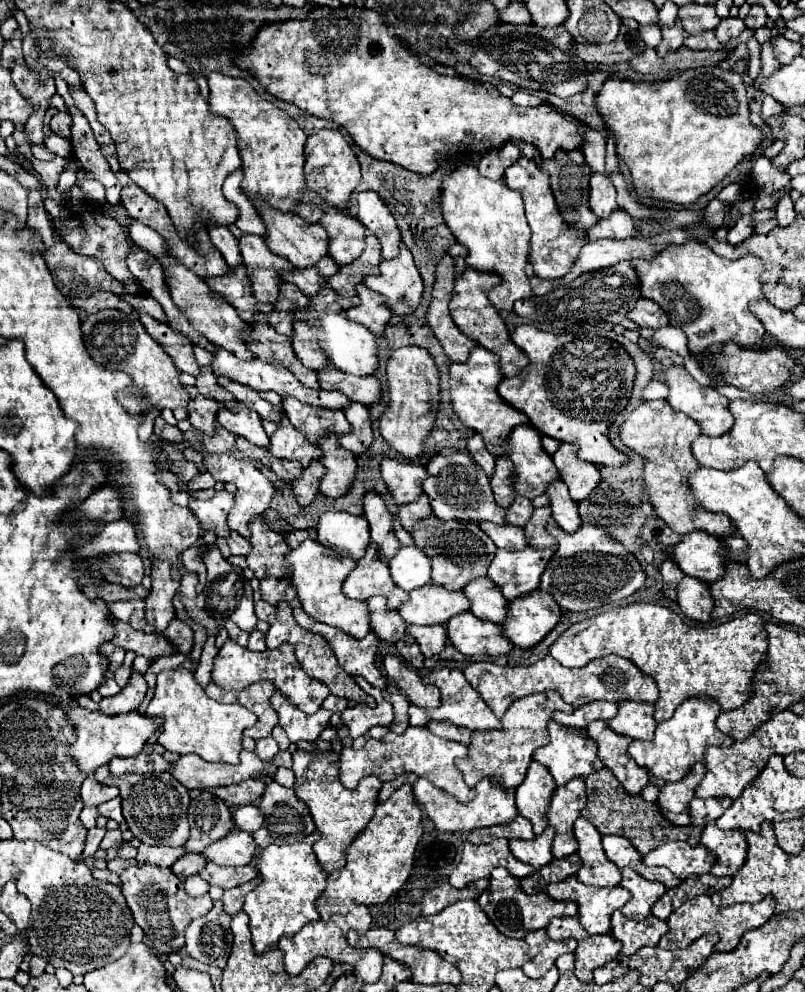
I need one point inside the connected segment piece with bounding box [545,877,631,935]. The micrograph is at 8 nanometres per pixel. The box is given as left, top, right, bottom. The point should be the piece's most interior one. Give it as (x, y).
(596, 905)

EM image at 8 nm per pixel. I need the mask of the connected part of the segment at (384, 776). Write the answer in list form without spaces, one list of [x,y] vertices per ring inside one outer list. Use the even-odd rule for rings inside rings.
[[[407,727],[407,731],[401,735],[389,731],[383,739],[367,739],[367,743],[359,751],[355,751],[353,747],[343,747],[339,757],[341,783],[347,789],[355,789],[357,783],[367,775],[375,775],[381,781],[393,781],[403,773],[415,773],[423,779],[429,779],[435,787],[453,795],[461,803],[467,803],[471,799],[471,787],[465,785],[461,771],[455,765],[457,759],[467,757],[467,747],[457,741],[437,737],[427,727]]]

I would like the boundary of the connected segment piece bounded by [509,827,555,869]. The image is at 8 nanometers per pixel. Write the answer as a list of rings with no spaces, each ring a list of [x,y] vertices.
[[[547,827],[539,837],[531,839],[531,841],[511,839],[511,841],[509,841],[509,847],[511,847],[511,853],[513,853],[519,861],[529,863],[531,867],[539,869],[539,867],[547,865],[547,863],[553,859],[553,855],[551,855],[553,837],[555,837],[555,829],[553,829],[553,827]]]

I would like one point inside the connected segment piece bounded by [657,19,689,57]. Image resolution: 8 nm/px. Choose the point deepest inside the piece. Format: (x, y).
(673, 37)

